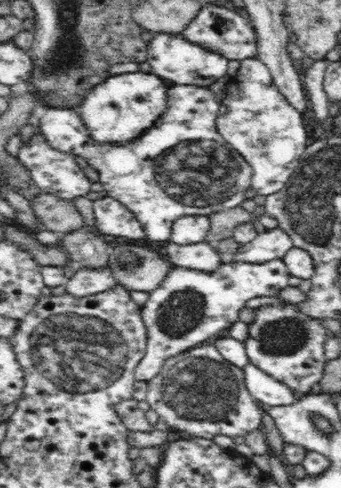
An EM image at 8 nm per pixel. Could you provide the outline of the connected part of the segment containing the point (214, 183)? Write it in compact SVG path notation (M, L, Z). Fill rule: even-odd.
M173 85L169 88L169 94L167 112L151 130L147 130L147 134L143 134L143 138L135 138L131 146L95 146L95 142L87 138L87 130L83 130L83 120L77 109L49 106L39 113L40 133L48 145L60 153L85 158L88 165L99 173L103 190L125 208L129 208L143 226L148 240L153 242L169 241L171 226L183 217L203 215L208 218L221 210L240 206L246 200L244 194L252 181L249 163L229 147L216 128L220 103L215 99L214 92L194 85Z

